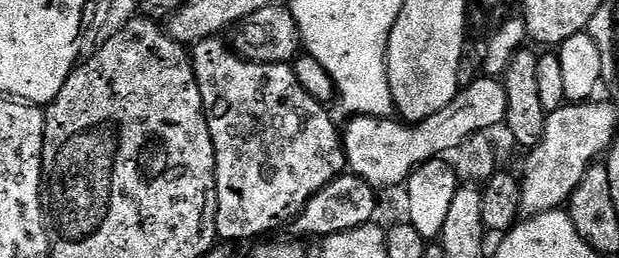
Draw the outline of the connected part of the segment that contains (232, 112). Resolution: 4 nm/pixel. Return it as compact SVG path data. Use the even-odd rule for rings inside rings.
M212 38L194 45L191 65L195 68L203 113L207 115L215 151L218 239L254 241L278 233L275 231L282 224L290 225L304 204L308 204L322 188L344 175L347 156L343 153L340 129L335 129L328 109L314 100L301 82L297 82L291 64L256 64L238 56L223 38Z

